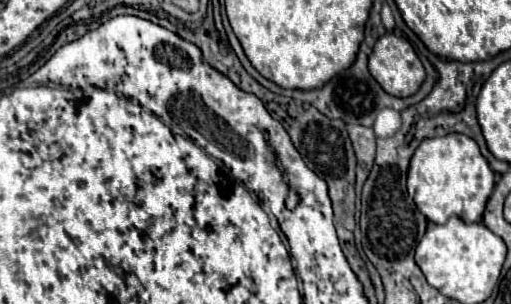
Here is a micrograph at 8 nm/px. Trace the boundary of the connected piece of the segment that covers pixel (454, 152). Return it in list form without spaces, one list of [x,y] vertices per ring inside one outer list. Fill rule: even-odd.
[[[455,132],[425,138],[415,150],[407,172],[409,196],[417,204],[419,212],[435,224],[445,224],[449,216],[459,216],[467,224],[481,222],[493,186],[495,186],[495,172],[483,158],[477,142],[465,134]]]

